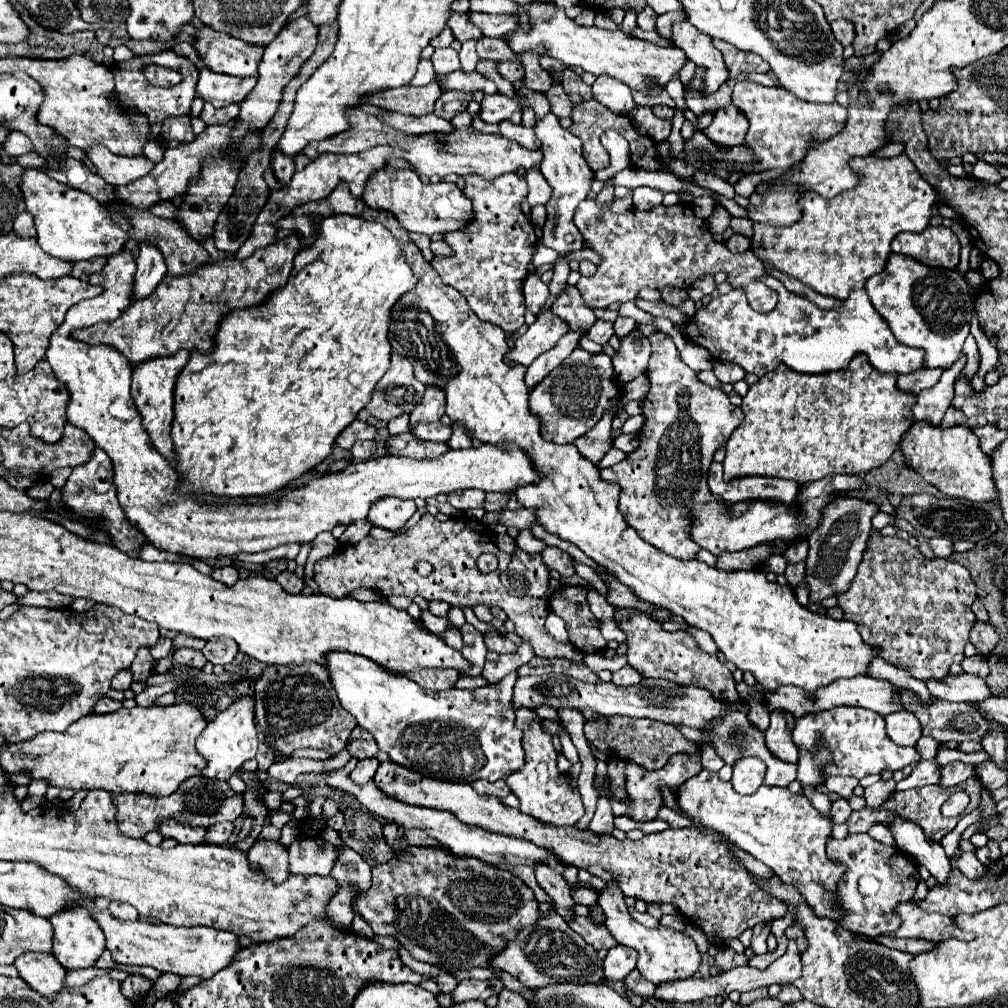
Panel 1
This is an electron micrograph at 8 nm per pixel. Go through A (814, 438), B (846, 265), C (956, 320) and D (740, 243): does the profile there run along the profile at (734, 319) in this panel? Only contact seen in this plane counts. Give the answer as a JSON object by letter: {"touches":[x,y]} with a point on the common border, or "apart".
{"A":{"touches":[832,370]},"B":{"touches":[851,291]},"C":{"touches":[891,329]},"D":"apart"}

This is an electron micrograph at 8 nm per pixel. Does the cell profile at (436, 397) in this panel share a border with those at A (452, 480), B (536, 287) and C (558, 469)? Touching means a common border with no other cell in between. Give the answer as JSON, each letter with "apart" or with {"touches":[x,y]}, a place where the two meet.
{"A":"apart","B":"apart","C":{"touches":[444,393]}}

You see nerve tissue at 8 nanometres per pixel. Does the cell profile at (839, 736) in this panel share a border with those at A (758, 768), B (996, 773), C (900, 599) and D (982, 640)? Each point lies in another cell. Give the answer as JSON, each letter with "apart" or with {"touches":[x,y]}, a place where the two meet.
{"A":"apart","B":"apart","C":"apart","D":"apart"}

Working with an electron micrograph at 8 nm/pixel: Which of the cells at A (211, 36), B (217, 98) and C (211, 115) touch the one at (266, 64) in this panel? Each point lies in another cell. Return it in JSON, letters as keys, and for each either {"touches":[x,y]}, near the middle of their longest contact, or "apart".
{"A":{"touches":[259,61]},"B":{"touches":[250,90]},"C":{"touches":[238,112]}}

